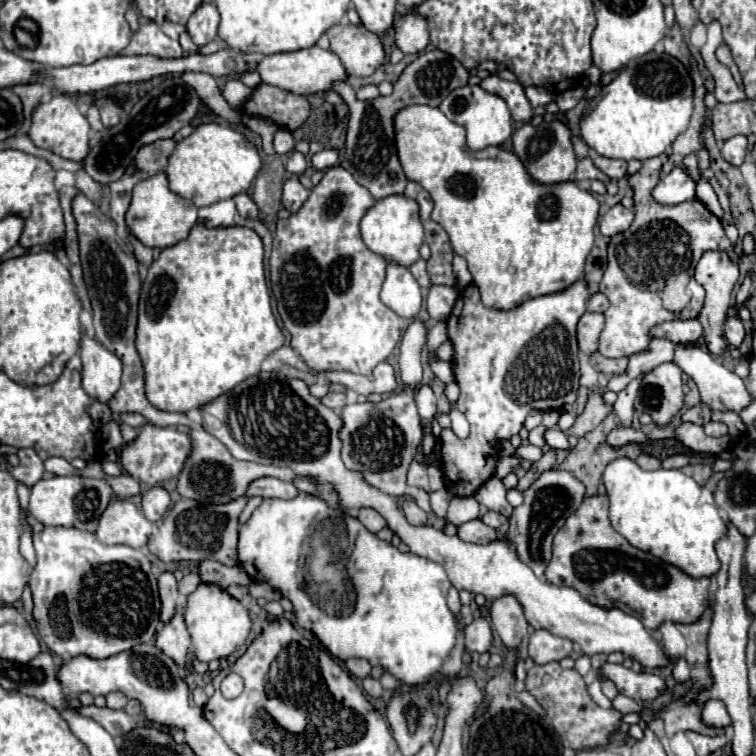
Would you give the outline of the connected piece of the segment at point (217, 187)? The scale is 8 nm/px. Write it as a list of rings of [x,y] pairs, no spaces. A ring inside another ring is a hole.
[[[208,122],[200,124],[188,138],[176,144],[166,174],[170,180],[170,190],[192,200],[200,208],[246,192],[260,168],[262,158],[258,148],[240,130],[218,122]]]

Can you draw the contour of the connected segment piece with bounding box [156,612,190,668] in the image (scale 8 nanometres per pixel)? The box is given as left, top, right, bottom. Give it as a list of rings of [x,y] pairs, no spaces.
[[[180,612],[162,628],[162,632],[156,638],[156,646],[166,656],[170,656],[180,668],[184,668],[188,646],[190,646],[190,634],[186,630],[184,618]]]

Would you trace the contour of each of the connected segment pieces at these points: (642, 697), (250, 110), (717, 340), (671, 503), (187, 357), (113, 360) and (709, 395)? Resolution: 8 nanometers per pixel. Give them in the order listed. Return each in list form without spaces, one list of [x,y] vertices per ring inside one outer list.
[[[604,664],[602,674],[616,684],[620,694],[640,702],[652,702],[666,690],[666,682],[660,676],[652,672],[636,674],[622,664]]]
[[[260,84],[250,100],[244,104],[244,112],[250,116],[262,116],[274,120],[280,128],[296,130],[310,114],[310,104],[304,96],[288,90]]]
[[[708,250],[698,266],[696,266],[696,282],[706,290],[706,304],[698,316],[702,328],[704,328],[704,334],[706,334],[706,346],[712,354],[722,354],[724,348],[726,348],[726,340],[722,336],[722,328],[724,328],[724,318],[726,318],[726,312],[730,308],[730,294],[732,294],[732,288],[738,280],[738,266],[734,264],[734,260],[728,256],[728,252],[720,252],[720,250]]]
[[[618,458],[606,466],[602,482],[610,498],[610,524],[634,548],[680,568],[690,578],[710,578],[720,570],[714,546],[726,536],[728,526],[714,504],[702,502],[702,488],[694,478],[682,470],[646,472],[634,460]]]
[[[196,222],[186,240],[164,248],[150,264],[140,292],[136,348],[146,372],[146,396],[156,408],[188,412],[222,392],[230,392],[246,376],[256,376],[264,358],[282,344],[284,334],[270,308],[262,240],[252,228],[208,228],[204,222]]]
[[[82,336],[80,342],[82,356],[82,386],[92,400],[108,404],[120,388],[122,362],[118,356],[108,352],[98,340]]]
[[[678,348],[674,354],[674,362],[682,368],[684,374],[688,374],[702,398],[702,404],[706,404],[712,410],[732,410],[732,412],[740,412],[742,408],[746,408],[752,398],[744,388],[742,378],[738,378],[732,370],[728,370],[724,364],[720,364],[718,360],[714,360],[714,356],[706,350],[706,348]]]

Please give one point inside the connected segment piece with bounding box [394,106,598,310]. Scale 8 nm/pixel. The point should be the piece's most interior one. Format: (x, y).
(521, 239)

